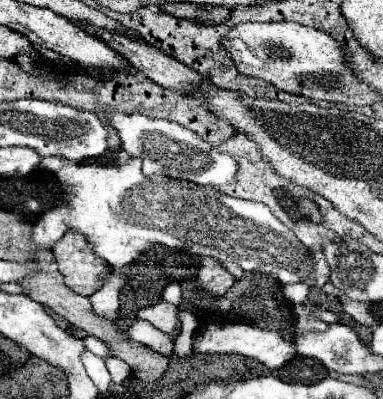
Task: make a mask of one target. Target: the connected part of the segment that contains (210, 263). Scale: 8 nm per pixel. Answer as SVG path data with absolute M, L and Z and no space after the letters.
M202 258L196 278L196 288L206 290L214 298L220 298L222 294L226 294L226 290L232 284L234 284L234 276L228 274L216 258Z

